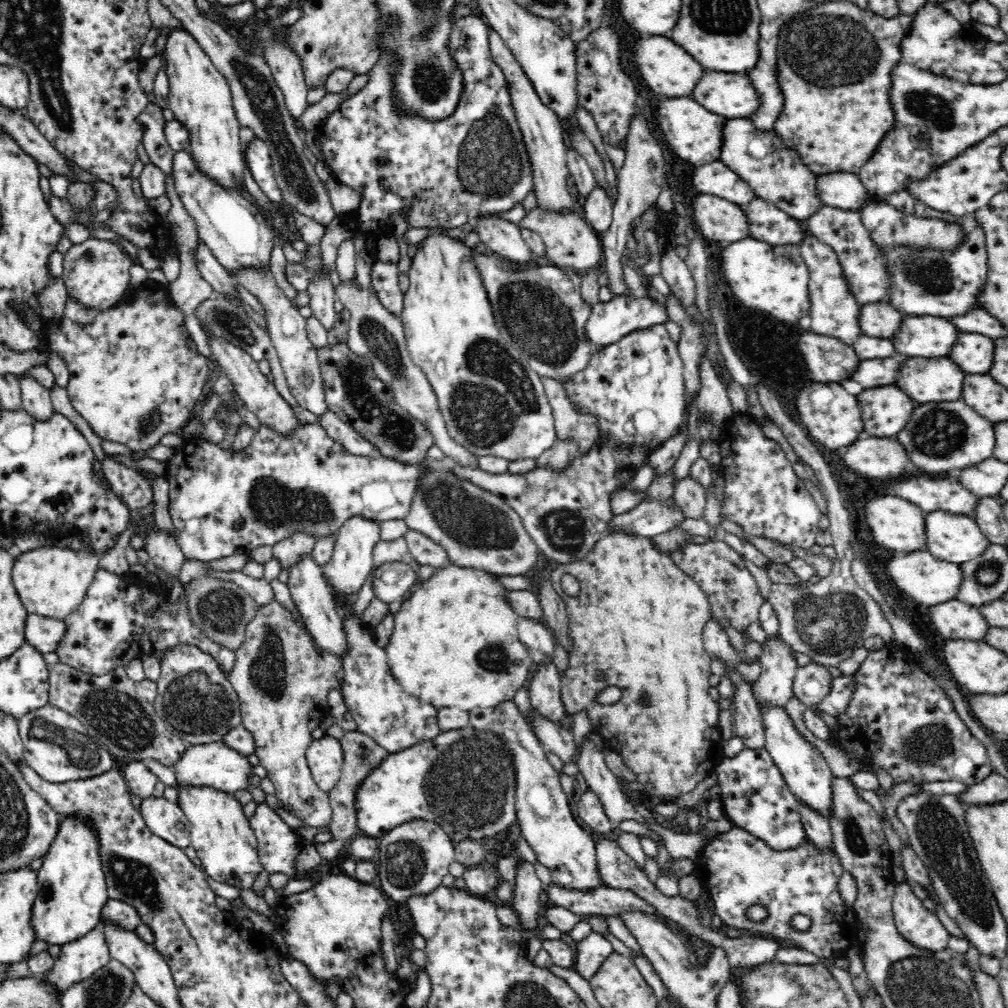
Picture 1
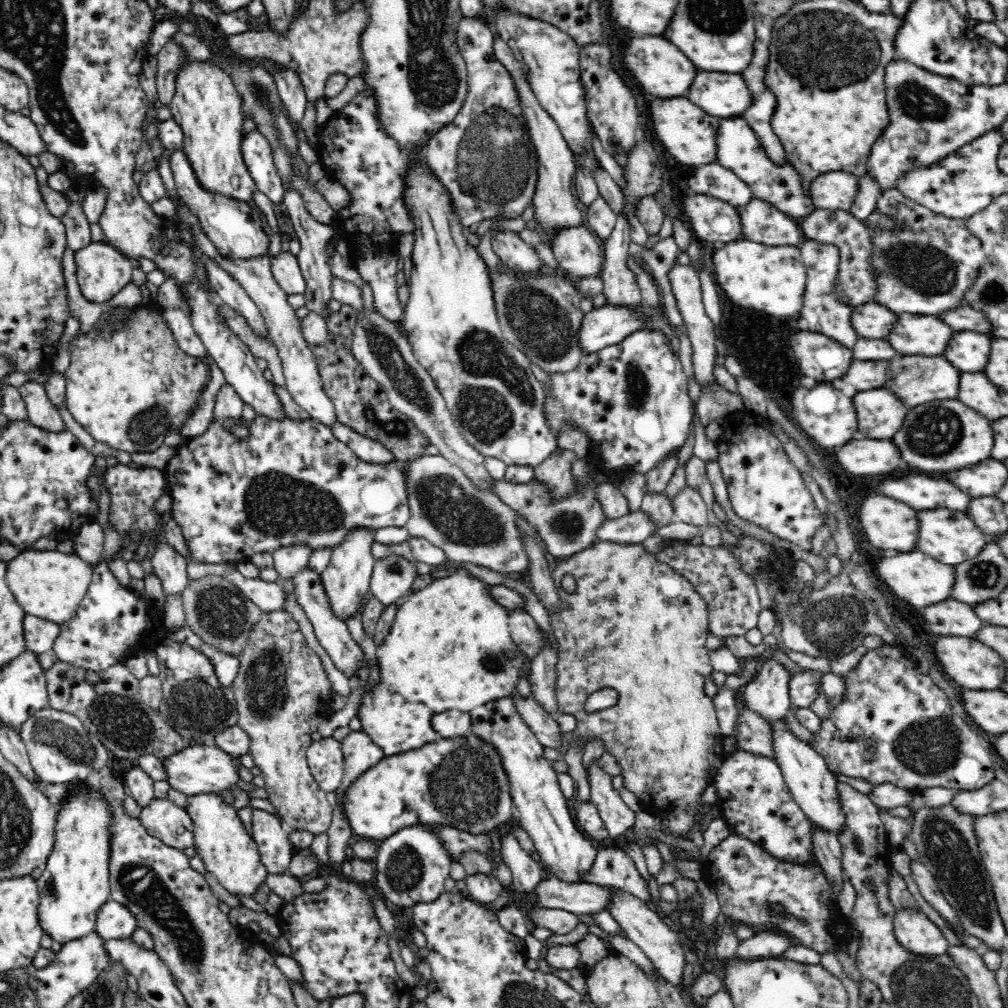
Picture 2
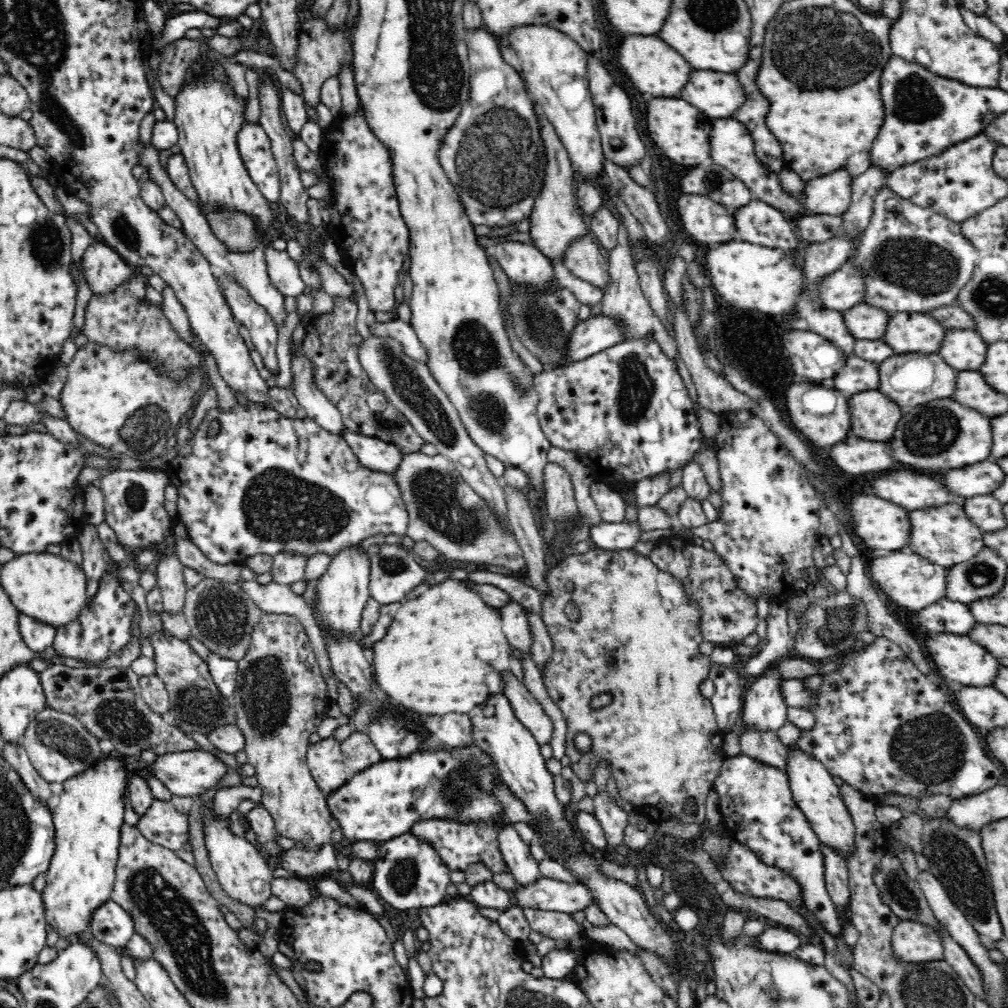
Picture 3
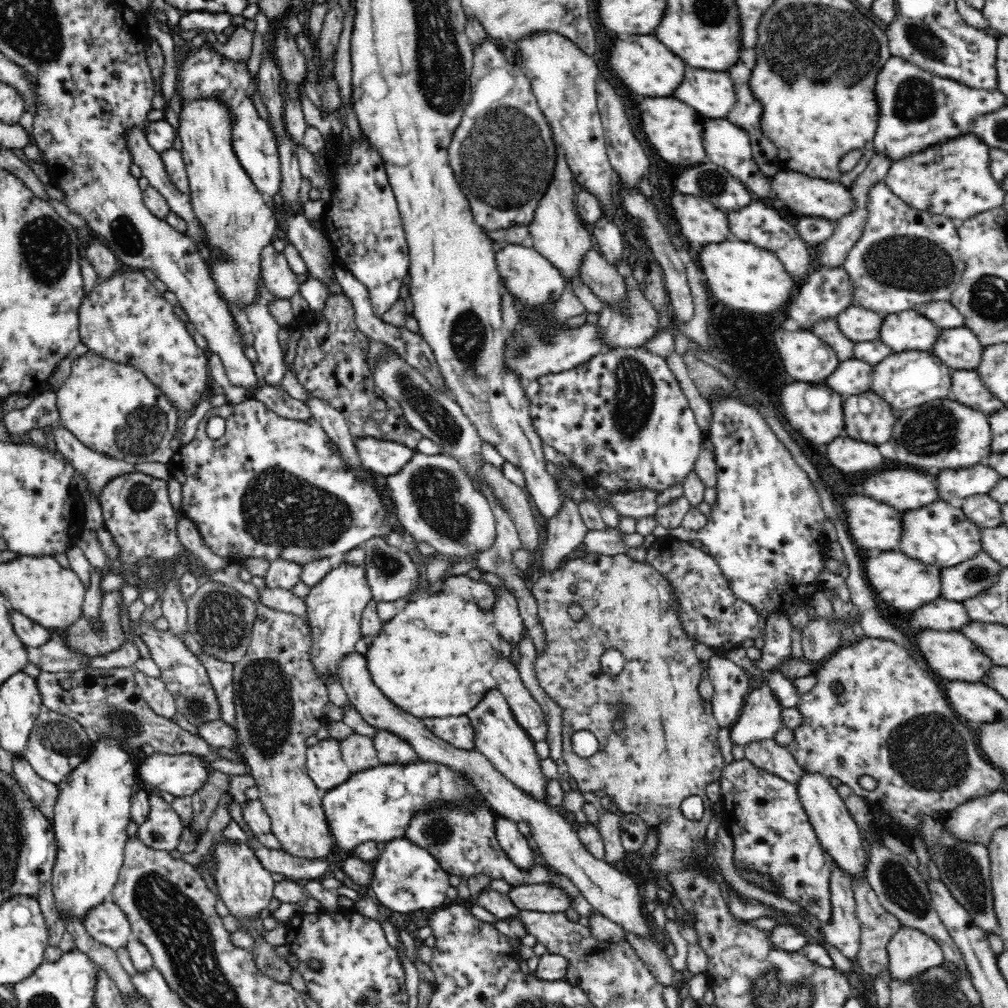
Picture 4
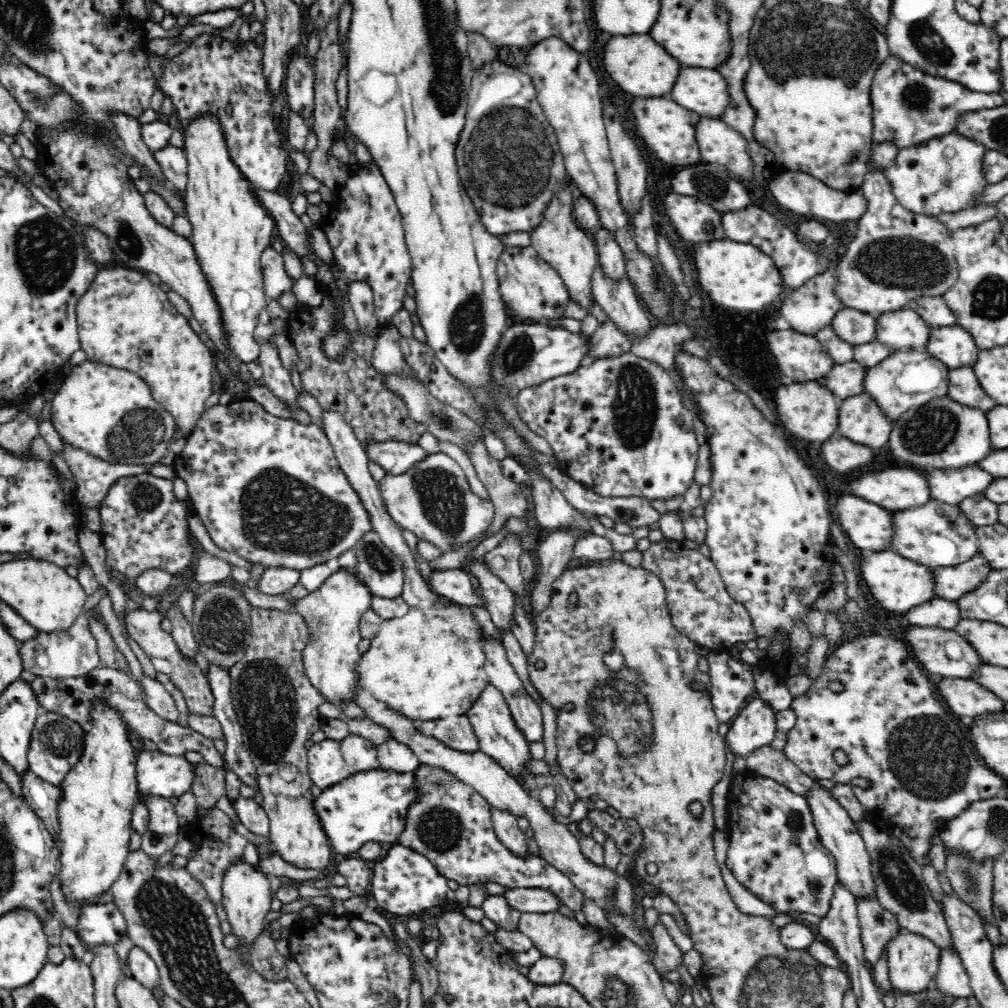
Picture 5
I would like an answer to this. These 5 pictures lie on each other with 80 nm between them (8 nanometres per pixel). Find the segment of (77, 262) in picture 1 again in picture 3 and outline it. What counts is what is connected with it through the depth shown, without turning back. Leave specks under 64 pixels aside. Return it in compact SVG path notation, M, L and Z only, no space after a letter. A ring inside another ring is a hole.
M96 240L86 250L82 267L86 281L96 295L108 295L116 291L119 285L126 283L137 271L100 240Z

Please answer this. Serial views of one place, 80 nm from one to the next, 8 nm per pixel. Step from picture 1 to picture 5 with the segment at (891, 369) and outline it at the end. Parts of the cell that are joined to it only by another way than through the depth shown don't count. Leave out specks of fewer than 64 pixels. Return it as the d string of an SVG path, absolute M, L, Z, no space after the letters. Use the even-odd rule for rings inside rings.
M854 360L846 361L842 364L835 364L832 370L817 382L826 386L826 389L830 390L838 401L842 401L850 396L863 393L866 370L865 366Z

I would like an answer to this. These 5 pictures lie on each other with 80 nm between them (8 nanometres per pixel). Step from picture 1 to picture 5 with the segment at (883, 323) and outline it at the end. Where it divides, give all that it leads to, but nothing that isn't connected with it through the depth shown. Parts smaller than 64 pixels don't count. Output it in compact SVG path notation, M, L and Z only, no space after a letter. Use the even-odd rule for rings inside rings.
M844 307L836 314L830 326L840 340L852 346L866 344L876 339L875 318L876 314Z

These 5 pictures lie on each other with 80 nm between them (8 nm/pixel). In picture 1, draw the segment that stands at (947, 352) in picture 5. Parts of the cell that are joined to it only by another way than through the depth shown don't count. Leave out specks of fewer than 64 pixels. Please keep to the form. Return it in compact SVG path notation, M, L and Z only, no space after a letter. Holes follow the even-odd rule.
M960 332L958 344L950 348L948 356L967 374L986 374L992 366L994 339L982 334Z

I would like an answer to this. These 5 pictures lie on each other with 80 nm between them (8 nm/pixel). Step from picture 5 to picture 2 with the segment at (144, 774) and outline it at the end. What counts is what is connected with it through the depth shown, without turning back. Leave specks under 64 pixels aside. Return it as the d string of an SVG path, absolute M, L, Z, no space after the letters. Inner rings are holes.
M193 744L186 750L162 759L161 762L165 767L167 773L166 781L170 788L188 797L196 796L196 794L218 793L225 790L225 788L238 788L240 776L238 775L236 760L215 745Z

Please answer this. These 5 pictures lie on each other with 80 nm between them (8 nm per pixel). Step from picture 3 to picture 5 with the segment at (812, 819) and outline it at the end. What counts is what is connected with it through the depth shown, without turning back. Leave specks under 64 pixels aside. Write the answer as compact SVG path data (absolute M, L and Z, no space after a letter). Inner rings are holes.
M816 787L808 796L808 805L814 815L814 824L818 829L822 844L835 858L837 867L837 881L846 887L856 902L863 901L868 897L876 897L877 888L872 875L871 856L865 847L863 838L856 829L855 820L850 818L847 811L829 794L829 790Z

